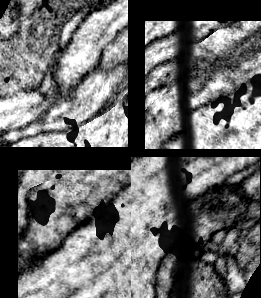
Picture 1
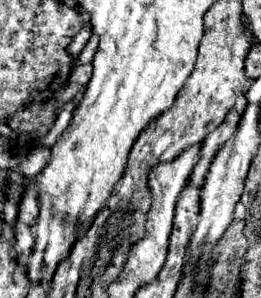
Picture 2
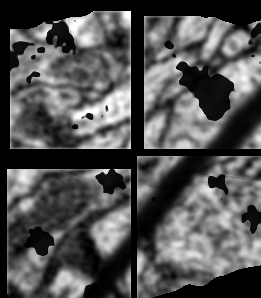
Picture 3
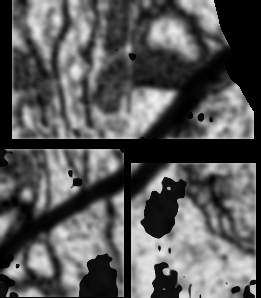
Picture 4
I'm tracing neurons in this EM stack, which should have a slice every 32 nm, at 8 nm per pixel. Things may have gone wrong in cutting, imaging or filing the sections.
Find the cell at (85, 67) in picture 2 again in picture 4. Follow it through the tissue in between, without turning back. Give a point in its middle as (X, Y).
(202, 194)

